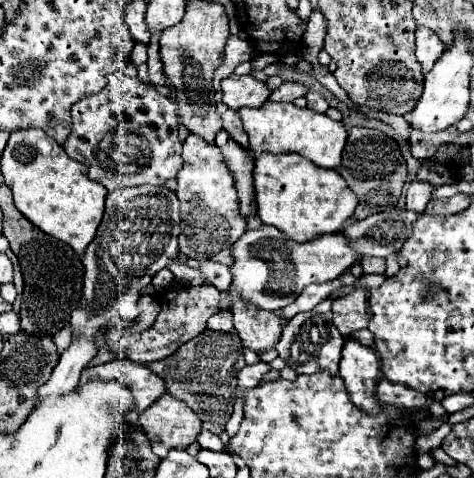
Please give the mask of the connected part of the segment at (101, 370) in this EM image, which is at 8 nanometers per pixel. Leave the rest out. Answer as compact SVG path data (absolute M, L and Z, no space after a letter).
M117 358L111 360L107 364L95 366L95 368L85 368L81 372L79 378L79 386L83 386L83 382L87 380L119 380L125 386L129 386L129 390L133 392L135 404L133 404L133 412L143 412L145 408L149 408L163 392L165 392L165 384L163 380L153 374L145 364L137 364L131 362L127 358Z

